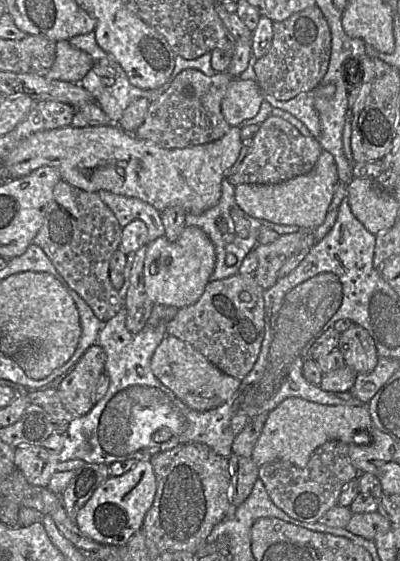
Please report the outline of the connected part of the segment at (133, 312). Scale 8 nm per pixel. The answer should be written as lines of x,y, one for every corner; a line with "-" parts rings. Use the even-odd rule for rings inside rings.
148,245
142,246
133,253
133,264
125,295
125,306
128,310
126,326
135,334
145,327
154,306
144,285
143,270
147,247

